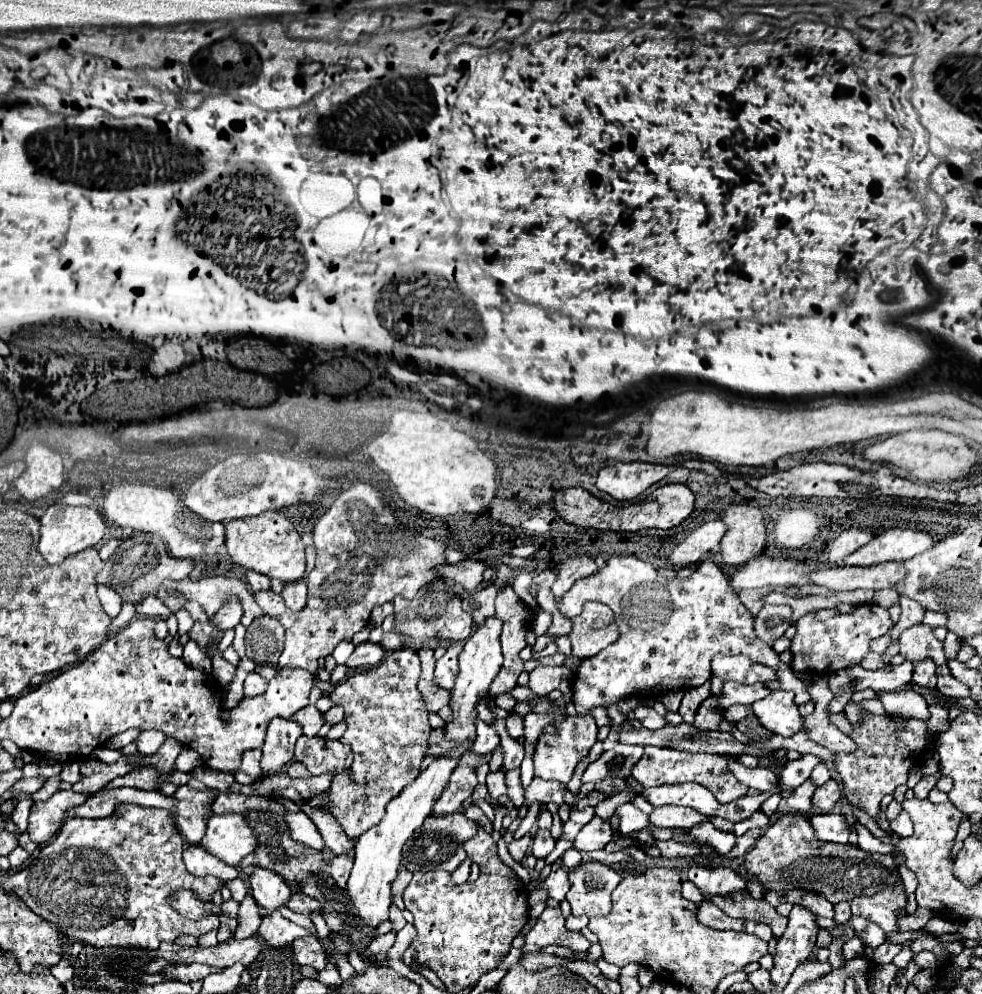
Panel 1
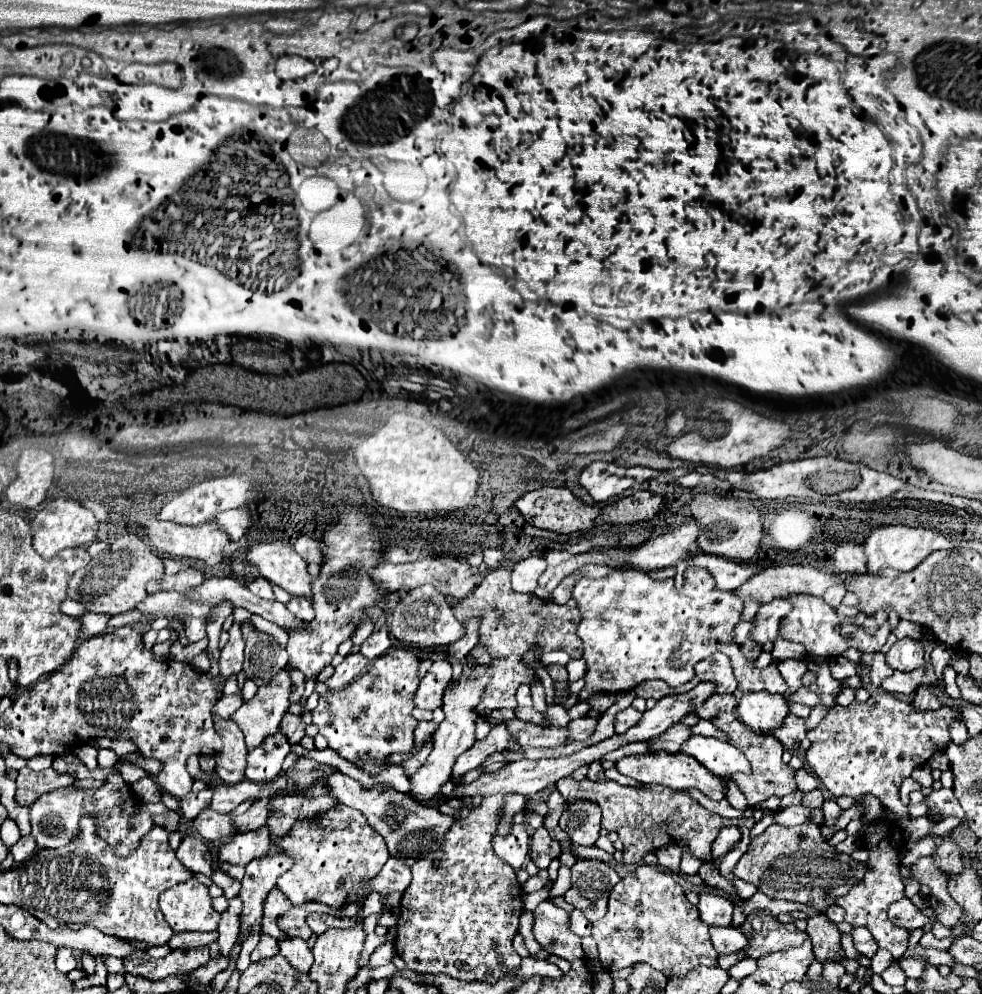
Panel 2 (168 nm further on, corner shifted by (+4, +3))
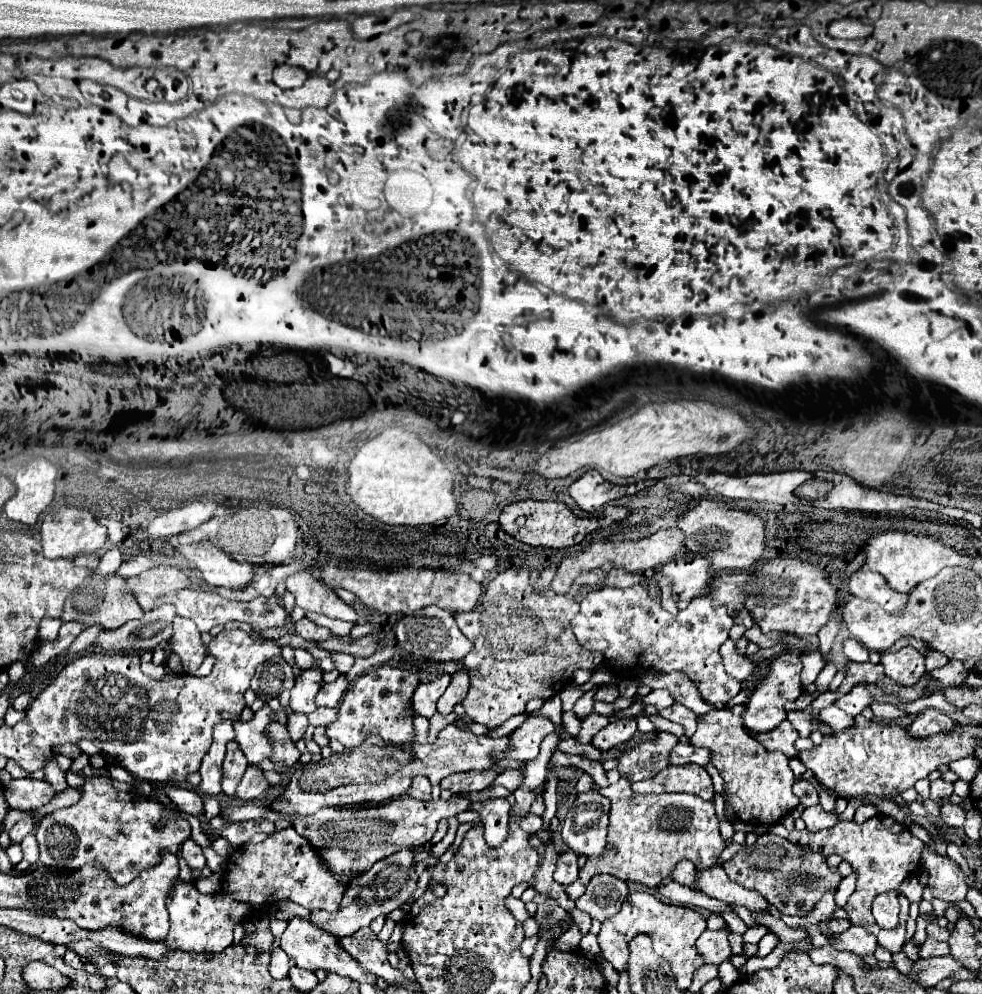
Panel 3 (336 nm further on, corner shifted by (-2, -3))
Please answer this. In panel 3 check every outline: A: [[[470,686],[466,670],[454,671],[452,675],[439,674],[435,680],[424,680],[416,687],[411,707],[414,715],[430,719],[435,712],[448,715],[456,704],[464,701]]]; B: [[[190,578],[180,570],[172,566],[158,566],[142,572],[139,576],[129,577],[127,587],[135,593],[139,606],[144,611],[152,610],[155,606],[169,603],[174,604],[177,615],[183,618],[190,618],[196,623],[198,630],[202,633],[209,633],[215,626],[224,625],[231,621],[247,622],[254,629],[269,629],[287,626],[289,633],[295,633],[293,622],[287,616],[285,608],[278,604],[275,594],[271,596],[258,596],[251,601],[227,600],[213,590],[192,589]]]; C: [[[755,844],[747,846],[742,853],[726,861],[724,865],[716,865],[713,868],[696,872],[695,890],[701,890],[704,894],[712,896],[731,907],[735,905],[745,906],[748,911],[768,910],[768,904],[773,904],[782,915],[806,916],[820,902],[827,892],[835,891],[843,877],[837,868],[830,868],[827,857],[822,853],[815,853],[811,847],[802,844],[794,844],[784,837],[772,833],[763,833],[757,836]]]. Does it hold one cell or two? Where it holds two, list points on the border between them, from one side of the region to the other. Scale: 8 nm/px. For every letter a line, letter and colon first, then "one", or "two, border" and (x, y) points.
A: two, border (451, 675), (449, 684), (437, 699), (437, 710)
B: two, border (190, 588), (182, 588), (166, 593), (156, 605)
C: two, border (724, 865), (725, 874), (730, 879), (747, 889), (757, 891), (769, 902)

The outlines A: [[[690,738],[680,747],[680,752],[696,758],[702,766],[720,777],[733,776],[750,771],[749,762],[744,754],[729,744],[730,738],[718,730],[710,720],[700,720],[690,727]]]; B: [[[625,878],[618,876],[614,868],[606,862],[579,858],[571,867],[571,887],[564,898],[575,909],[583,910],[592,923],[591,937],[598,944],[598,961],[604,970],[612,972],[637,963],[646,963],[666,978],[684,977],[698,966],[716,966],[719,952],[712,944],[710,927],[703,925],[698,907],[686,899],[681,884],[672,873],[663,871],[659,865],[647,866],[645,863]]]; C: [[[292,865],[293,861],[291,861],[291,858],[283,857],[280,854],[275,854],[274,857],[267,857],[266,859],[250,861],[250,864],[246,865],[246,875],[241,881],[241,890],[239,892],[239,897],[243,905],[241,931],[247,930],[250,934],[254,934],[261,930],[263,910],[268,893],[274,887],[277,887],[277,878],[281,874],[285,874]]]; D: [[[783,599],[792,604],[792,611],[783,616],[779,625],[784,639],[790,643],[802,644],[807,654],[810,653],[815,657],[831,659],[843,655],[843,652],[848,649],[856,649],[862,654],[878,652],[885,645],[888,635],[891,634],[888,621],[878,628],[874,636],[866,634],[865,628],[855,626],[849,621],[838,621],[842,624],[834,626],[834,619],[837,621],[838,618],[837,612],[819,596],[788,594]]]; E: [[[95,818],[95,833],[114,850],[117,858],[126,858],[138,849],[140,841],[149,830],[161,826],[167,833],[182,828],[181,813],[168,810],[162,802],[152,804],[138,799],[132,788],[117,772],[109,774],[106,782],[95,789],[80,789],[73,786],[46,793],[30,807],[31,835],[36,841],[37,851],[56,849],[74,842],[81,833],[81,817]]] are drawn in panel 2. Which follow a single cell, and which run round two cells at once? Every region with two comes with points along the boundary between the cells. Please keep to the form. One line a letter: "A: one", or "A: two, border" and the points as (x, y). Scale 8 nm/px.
A: two, border (691, 735), (711, 736), (728, 742)
B: two, border (621, 878), (609, 891), (605, 913), (600, 919), (592, 923)
C: one
D: one
E: one

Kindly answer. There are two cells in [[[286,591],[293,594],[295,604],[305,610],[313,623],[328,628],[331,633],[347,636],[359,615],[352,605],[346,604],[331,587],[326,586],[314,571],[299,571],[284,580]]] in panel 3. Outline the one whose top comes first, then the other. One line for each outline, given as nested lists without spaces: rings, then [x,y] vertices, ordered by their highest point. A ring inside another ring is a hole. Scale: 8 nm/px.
[[[299,571],[284,580],[286,591],[293,594],[295,604],[305,612],[322,614],[329,618],[356,623],[359,615],[346,604],[331,587],[326,586],[314,571]]]
[[[305,612],[306,617],[309,620],[312,620],[313,623],[318,624],[318,626],[322,626],[328,628],[331,633],[337,634],[339,636],[347,636],[350,634],[351,630],[354,628],[355,623],[348,623],[348,621],[329,618],[327,616],[323,616],[322,614],[313,613],[313,612]]]

